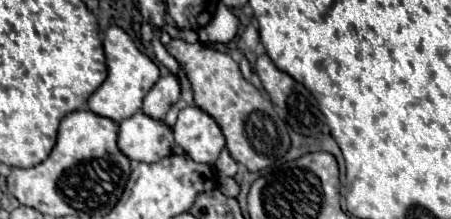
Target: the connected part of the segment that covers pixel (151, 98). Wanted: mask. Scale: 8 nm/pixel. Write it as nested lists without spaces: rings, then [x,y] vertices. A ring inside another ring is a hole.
[[[173,75],[161,77],[151,87],[151,91],[145,95],[145,99],[143,99],[143,113],[149,115],[151,119],[163,121],[167,111],[169,111],[169,107],[179,99],[179,95],[181,95],[179,81]]]

